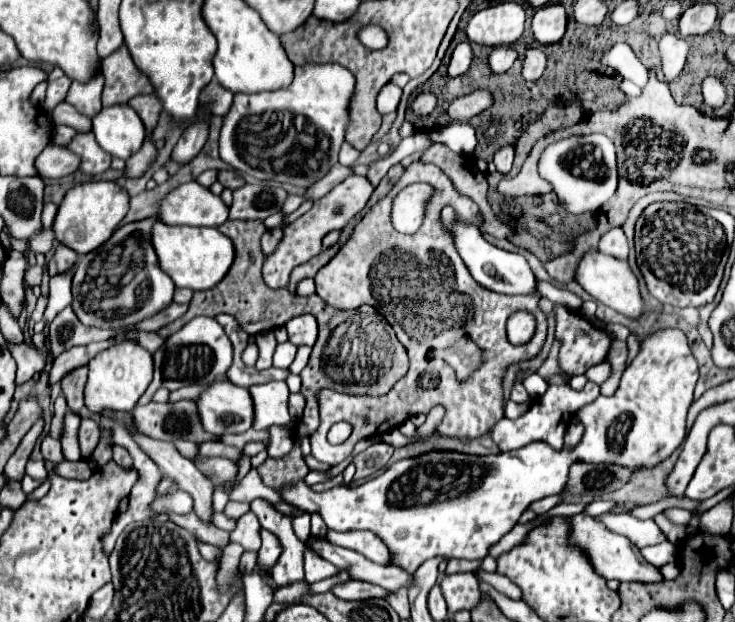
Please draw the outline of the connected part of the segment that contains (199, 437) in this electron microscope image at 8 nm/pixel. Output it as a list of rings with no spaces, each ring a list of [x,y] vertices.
[[[181,400],[175,404],[155,404],[149,402],[145,406],[135,406],[131,412],[133,428],[149,438],[175,442],[175,440],[191,440],[195,444],[215,440],[213,434],[205,434],[201,424],[197,424],[197,410],[193,408],[193,400]]]

